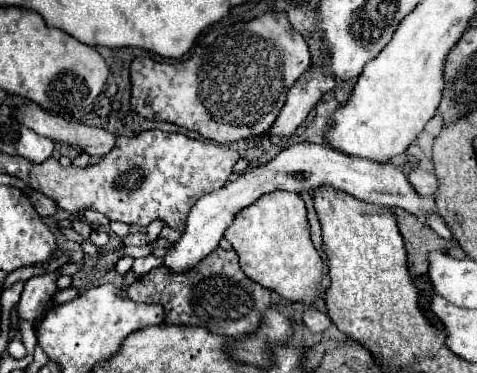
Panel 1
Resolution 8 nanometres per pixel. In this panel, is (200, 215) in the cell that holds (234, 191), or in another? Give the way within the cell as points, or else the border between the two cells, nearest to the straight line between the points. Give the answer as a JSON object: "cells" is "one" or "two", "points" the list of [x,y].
{"cells":"one","points":[[219,204]]}

